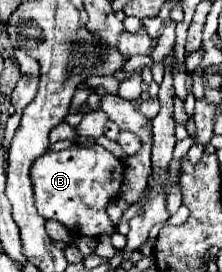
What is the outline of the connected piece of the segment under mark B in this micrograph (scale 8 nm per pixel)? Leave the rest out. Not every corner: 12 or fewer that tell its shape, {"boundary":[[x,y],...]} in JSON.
{"boundary":[[104,147],[46,151],[36,209],[74,235],[114,233],[124,165]]}

